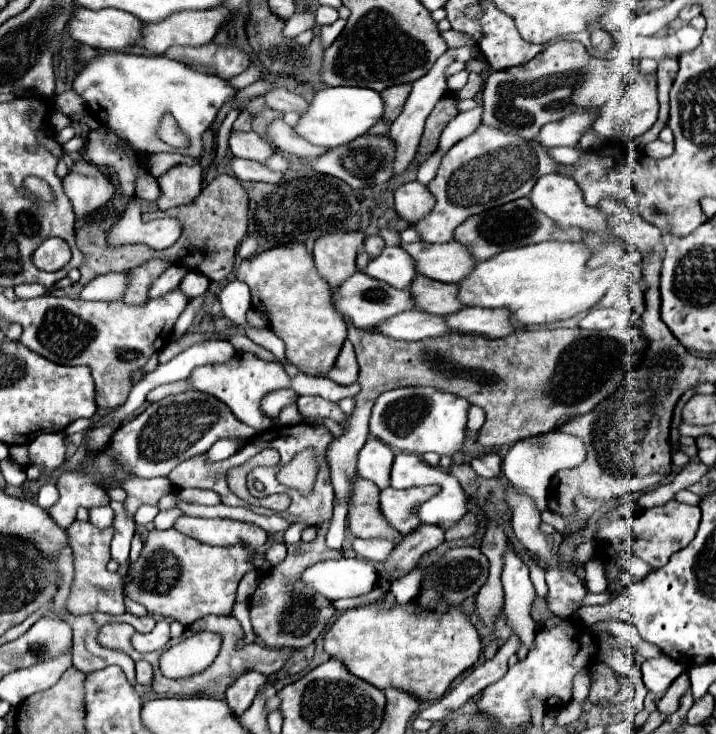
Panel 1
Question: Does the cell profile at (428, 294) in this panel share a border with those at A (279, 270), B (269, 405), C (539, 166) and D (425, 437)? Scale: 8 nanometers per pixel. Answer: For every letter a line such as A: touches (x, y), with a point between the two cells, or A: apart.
A: apart
B: apart
C: apart
D: apart

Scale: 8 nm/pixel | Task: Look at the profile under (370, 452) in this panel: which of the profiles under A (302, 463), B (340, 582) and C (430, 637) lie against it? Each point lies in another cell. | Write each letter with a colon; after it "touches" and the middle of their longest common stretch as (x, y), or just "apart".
A: apart
B: apart
C: apart

